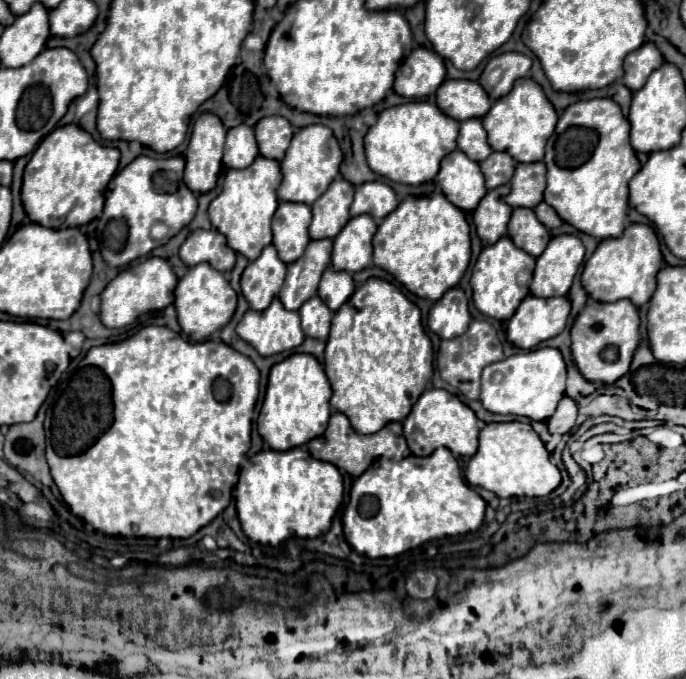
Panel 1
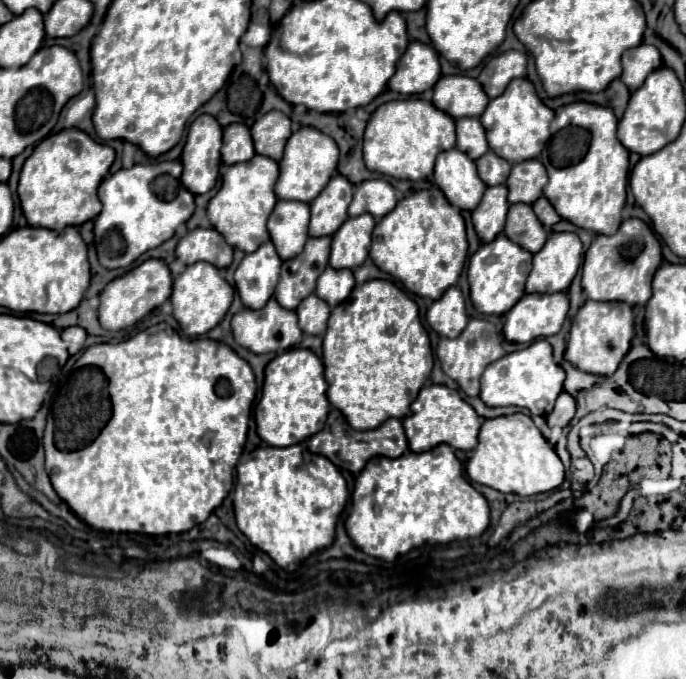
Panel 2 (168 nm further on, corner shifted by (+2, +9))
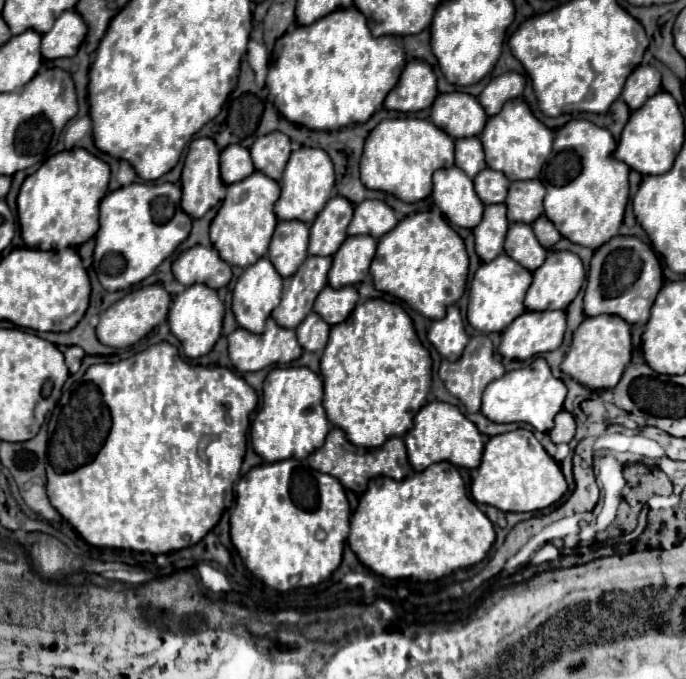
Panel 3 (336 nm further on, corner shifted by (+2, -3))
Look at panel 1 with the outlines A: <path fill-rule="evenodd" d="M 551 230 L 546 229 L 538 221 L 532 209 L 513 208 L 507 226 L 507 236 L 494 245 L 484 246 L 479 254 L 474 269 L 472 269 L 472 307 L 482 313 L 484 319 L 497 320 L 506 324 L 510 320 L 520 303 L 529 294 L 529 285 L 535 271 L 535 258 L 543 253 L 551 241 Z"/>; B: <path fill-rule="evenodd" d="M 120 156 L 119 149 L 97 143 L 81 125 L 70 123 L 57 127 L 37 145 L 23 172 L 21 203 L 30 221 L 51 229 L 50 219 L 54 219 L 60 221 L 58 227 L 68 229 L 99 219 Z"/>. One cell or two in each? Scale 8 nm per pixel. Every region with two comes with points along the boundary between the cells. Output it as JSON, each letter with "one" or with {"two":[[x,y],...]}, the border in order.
{"A":{"two":[[507,236],[520,248],[534,258]]},"B":"one"}

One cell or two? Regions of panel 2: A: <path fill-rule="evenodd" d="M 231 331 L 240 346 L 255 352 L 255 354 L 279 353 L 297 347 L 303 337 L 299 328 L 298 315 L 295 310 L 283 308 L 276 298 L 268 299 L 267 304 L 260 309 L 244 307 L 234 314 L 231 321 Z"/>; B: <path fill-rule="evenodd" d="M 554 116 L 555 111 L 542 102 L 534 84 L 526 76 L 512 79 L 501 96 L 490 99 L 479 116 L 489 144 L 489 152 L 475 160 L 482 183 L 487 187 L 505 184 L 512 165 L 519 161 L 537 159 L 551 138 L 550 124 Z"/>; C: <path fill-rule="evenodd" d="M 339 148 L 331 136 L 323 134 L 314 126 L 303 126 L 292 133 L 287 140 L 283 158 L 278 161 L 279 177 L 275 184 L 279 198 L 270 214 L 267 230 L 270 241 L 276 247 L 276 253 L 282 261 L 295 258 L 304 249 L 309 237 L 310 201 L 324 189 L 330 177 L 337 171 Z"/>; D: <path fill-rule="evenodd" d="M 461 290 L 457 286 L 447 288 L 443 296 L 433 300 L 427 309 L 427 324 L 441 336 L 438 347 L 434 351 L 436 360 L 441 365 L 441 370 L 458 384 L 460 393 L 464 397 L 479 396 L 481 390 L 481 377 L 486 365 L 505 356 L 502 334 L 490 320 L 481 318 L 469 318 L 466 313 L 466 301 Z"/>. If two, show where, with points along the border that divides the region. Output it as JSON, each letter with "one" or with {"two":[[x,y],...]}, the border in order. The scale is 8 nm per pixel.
{"A":"one","B":{"two":[[489,149],[491,148],[513,164]]},"C":{"two":[[279,199],[297,199],[308,203]]},"D":{"two":[[470,318],[456,336],[452,338],[449,336],[441,337]]}}

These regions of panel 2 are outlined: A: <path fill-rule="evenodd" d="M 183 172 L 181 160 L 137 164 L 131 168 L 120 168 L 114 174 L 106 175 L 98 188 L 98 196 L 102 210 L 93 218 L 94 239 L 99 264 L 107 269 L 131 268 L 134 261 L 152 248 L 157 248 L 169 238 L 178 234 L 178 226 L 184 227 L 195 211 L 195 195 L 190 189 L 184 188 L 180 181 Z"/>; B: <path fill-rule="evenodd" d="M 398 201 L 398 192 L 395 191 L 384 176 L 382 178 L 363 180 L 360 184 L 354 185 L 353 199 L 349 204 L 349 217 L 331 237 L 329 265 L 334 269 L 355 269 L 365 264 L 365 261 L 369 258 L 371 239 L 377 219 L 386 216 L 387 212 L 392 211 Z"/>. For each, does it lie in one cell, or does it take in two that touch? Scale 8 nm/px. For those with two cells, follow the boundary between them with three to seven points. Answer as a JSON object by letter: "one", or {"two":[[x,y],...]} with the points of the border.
{"A":"one","B":{"two":[[349,217],[367,211],[376,219]]}}

